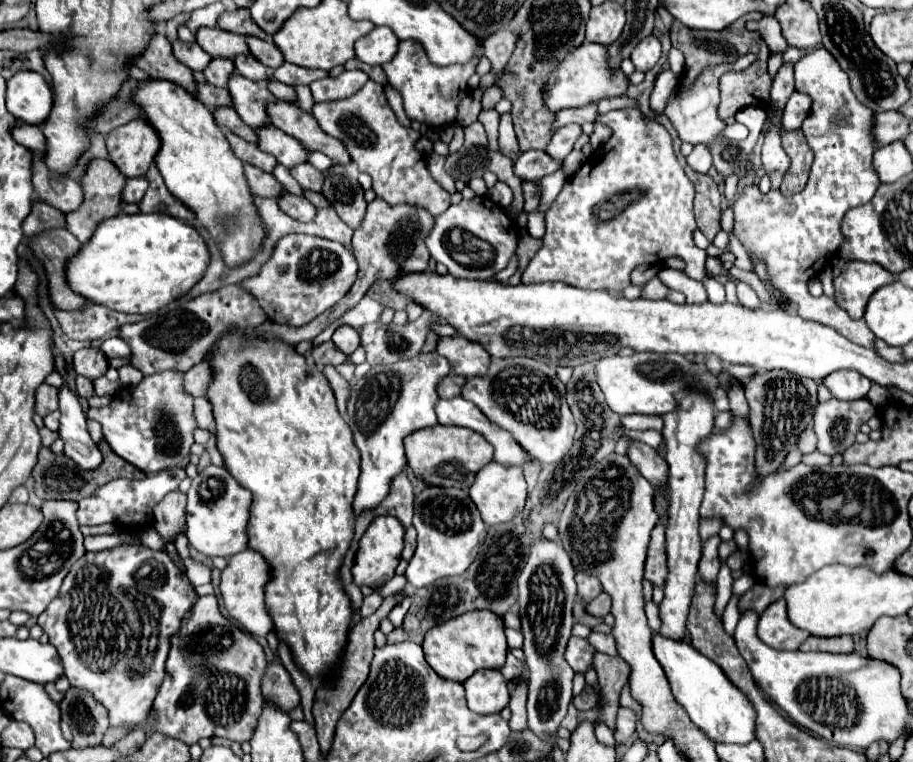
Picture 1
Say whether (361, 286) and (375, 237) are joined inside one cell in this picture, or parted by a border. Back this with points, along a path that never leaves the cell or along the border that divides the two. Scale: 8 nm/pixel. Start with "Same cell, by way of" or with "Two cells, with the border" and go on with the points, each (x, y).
Same cell, by way of (365, 263)

